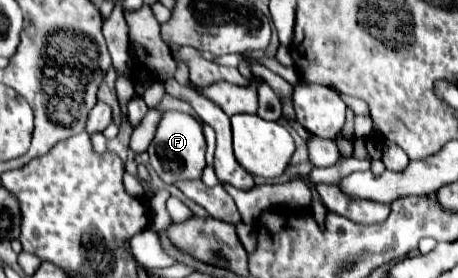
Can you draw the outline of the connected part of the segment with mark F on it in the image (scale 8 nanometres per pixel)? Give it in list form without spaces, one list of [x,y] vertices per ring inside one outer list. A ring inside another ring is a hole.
[[[165,111],[157,125],[157,133],[149,145],[151,167],[165,183],[201,179],[205,169],[205,149],[207,147],[205,147],[203,129],[195,117],[181,111]]]

